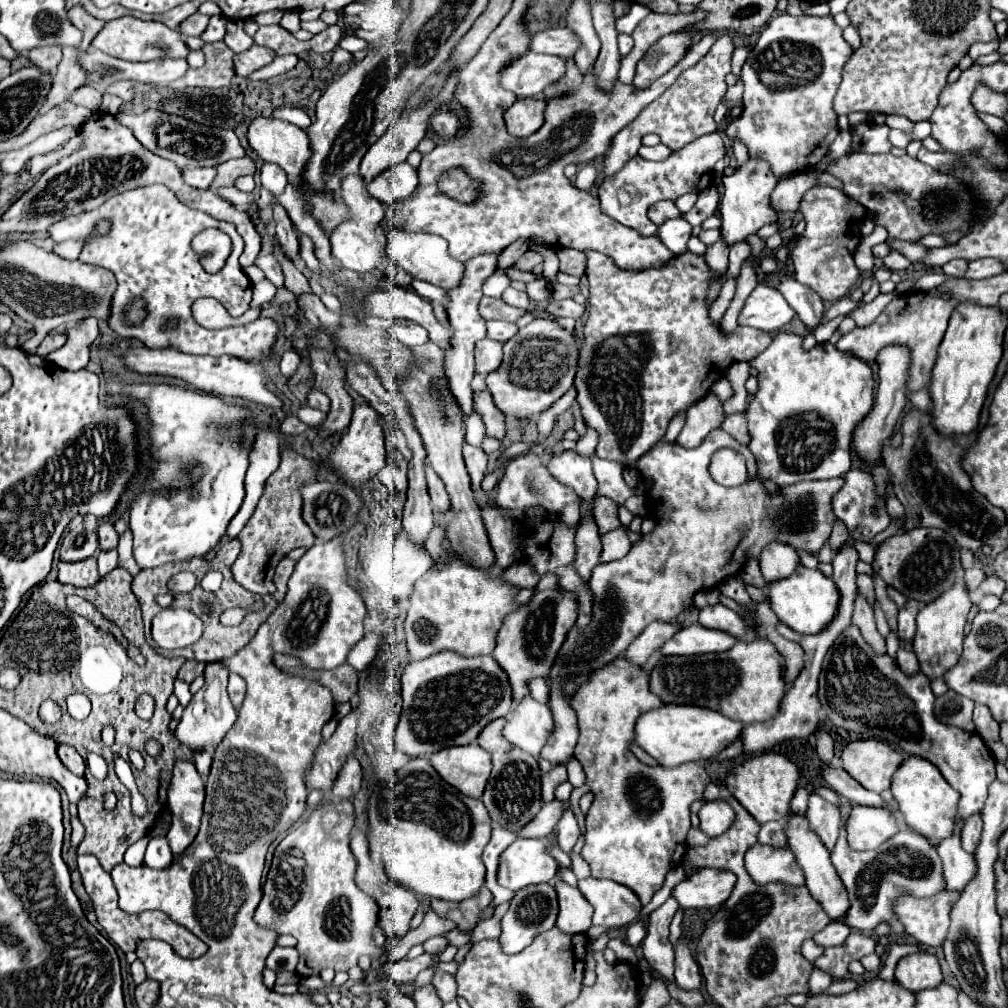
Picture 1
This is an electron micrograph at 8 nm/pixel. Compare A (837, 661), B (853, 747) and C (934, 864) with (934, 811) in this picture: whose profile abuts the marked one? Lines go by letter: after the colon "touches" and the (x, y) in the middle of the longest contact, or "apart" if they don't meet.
A: touches (948, 783)
B: touches (895, 771)
C: touches (920, 834)

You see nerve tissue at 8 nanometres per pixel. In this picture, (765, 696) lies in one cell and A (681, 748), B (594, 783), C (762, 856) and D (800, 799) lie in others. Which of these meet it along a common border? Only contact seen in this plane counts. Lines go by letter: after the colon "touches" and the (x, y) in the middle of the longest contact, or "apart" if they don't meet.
A: touches (707, 708)
B: touches (652, 692)
C: apart
D: apart

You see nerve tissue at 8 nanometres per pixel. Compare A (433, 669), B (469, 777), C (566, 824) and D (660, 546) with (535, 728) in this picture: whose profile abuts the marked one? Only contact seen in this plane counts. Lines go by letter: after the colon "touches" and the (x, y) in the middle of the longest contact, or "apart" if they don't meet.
A: touches (510, 710)
B: apart
C: apart
D: touches (551, 729)

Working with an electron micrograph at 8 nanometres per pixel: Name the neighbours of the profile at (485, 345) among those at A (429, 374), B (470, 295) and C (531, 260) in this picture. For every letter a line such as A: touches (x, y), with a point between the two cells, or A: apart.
A: apart
B: touches (473, 353)
C: apart

